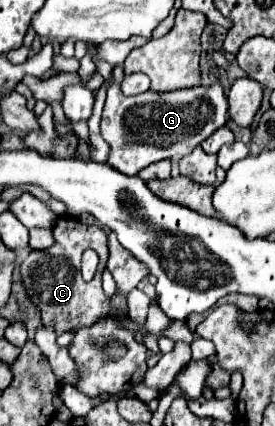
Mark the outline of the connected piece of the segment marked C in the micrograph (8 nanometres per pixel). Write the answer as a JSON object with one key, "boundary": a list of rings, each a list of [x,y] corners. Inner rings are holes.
{"boundary":[[[59,217],[57,225],[53,227],[55,245],[45,251],[31,251],[29,257],[21,265],[23,285],[33,301],[33,305],[39,309],[39,313],[45,313],[43,321],[53,321],[57,325],[57,335],[65,333],[67,329],[81,329],[91,327],[99,319],[105,317],[117,317],[119,311],[111,305],[111,301],[105,297],[101,289],[101,275],[107,263],[107,233],[97,225],[85,225],[75,217]],[[85,249],[95,249],[99,255],[99,267],[93,281],[85,283],[81,279],[81,253]]]}

